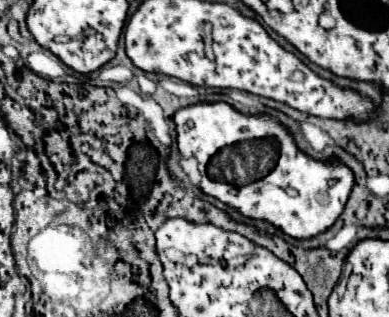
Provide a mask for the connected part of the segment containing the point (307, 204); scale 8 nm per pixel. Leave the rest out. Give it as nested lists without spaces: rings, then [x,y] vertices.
[[[217,102],[217,104],[193,104],[193,106],[187,106],[187,108],[181,108],[181,110],[175,112],[173,122],[175,122],[177,148],[179,148],[181,158],[197,158],[197,162],[199,162],[199,172],[201,172],[201,182],[197,184],[199,190],[201,190],[203,194],[213,196],[213,198],[217,198],[219,202],[223,202],[223,204],[235,208],[241,216],[253,218],[253,220],[261,220],[261,222],[269,222],[269,224],[273,224],[275,228],[279,228],[283,234],[287,234],[287,236],[291,236],[291,238],[295,238],[295,240],[309,240],[309,238],[313,238],[313,236],[317,236],[317,234],[329,230],[329,228],[335,224],[335,220],[339,218],[339,214],[343,212],[343,206],[345,206],[345,202],[347,202],[347,198],[349,198],[349,192],[351,192],[351,188],[353,188],[353,172],[351,172],[347,166],[339,164],[339,162],[327,162],[327,164],[325,164],[325,162],[317,162],[317,160],[309,158],[307,154],[303,154],[303,152],[295,146],[293,136],[287,134],[287,130],[285,130],[275,118],[271,118],[271,116],[245,116],[245,114],[233,110],[229,104]]]

